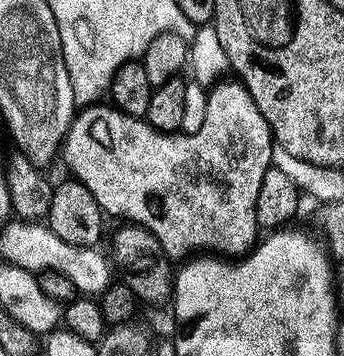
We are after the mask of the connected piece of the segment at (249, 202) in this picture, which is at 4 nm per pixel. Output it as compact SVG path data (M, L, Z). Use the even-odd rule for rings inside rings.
M236 78L224 80L208 89L203 126L194 133L160 132L146 119L128 116L105 102L93 102L74 115L65 141L61 143L60 159L65 159L66 166L73 171L70 172L72 179L95 194L95 202L99 202L102 213L126 216L124 219L130 225L146 228L173 262L184 261L187 254L241 258L259 240L255 202L259 198L263 174L272 165L275 141L245 85Z

